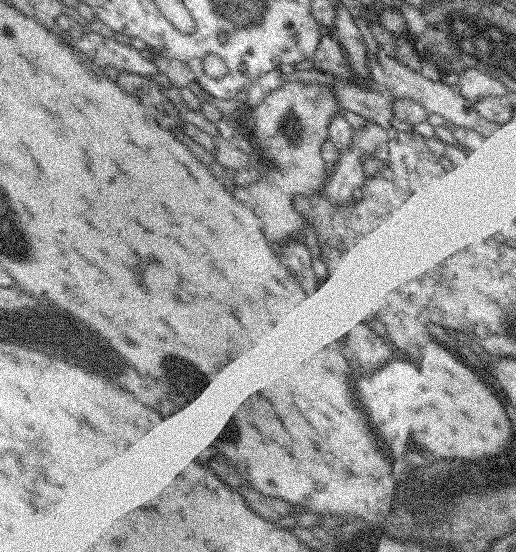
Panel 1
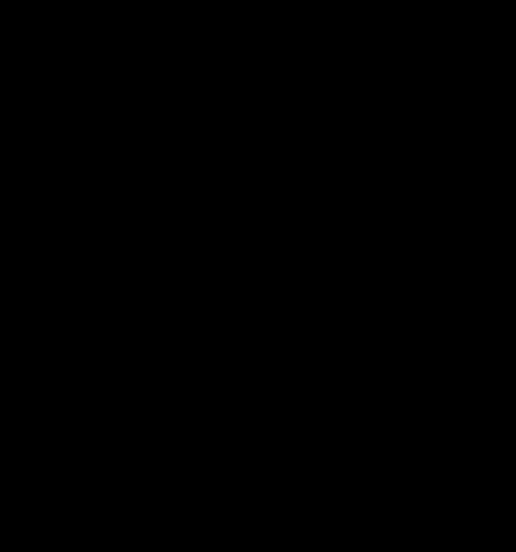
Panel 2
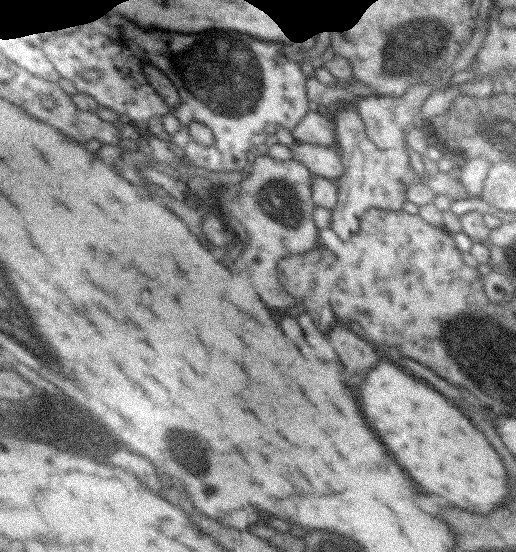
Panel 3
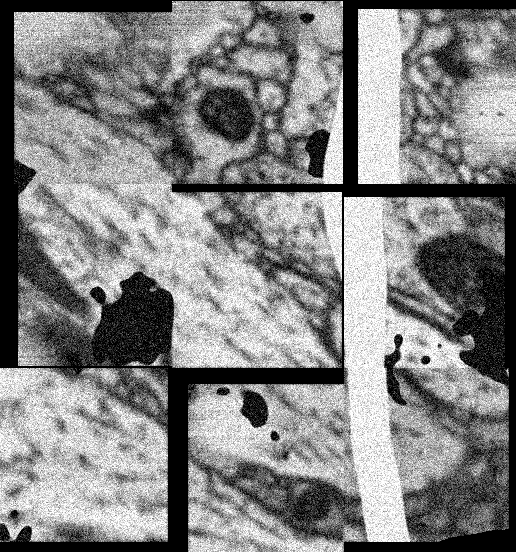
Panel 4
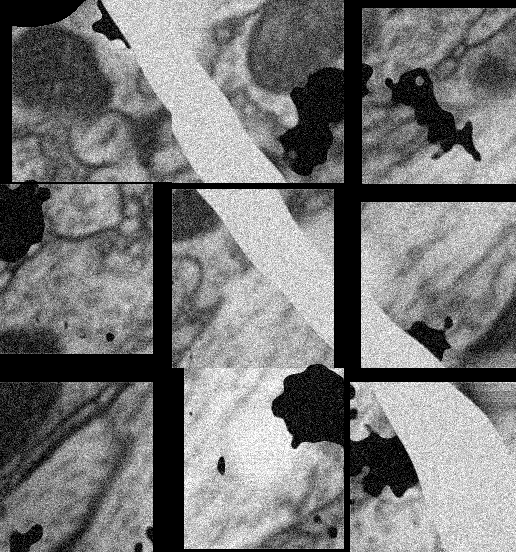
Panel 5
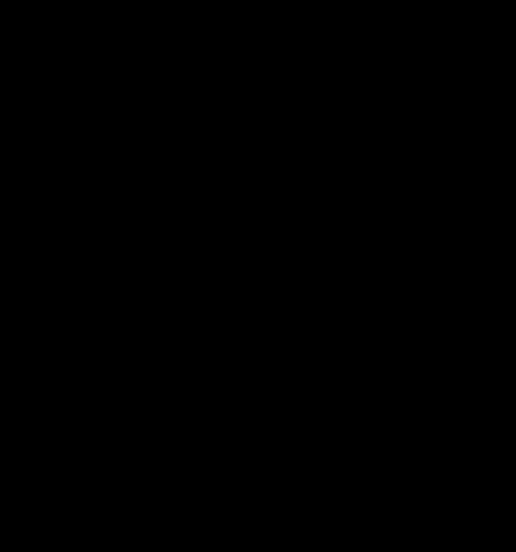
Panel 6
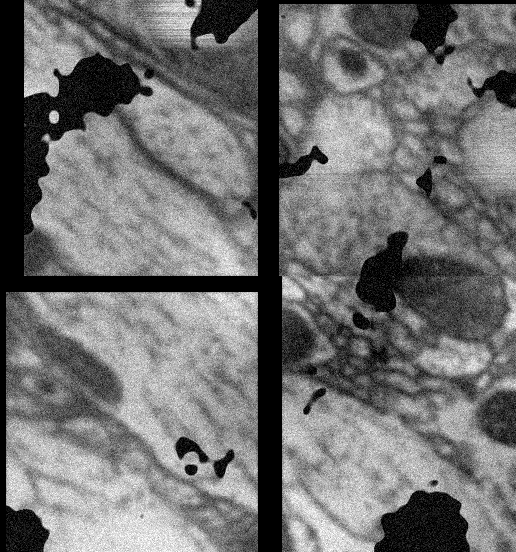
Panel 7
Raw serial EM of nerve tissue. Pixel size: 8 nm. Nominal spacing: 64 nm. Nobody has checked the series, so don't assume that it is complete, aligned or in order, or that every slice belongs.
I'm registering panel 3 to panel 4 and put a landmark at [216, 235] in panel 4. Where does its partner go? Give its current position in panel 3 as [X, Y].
[267, 317]

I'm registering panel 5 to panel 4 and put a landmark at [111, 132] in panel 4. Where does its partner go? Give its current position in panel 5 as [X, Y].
[406, 165]

